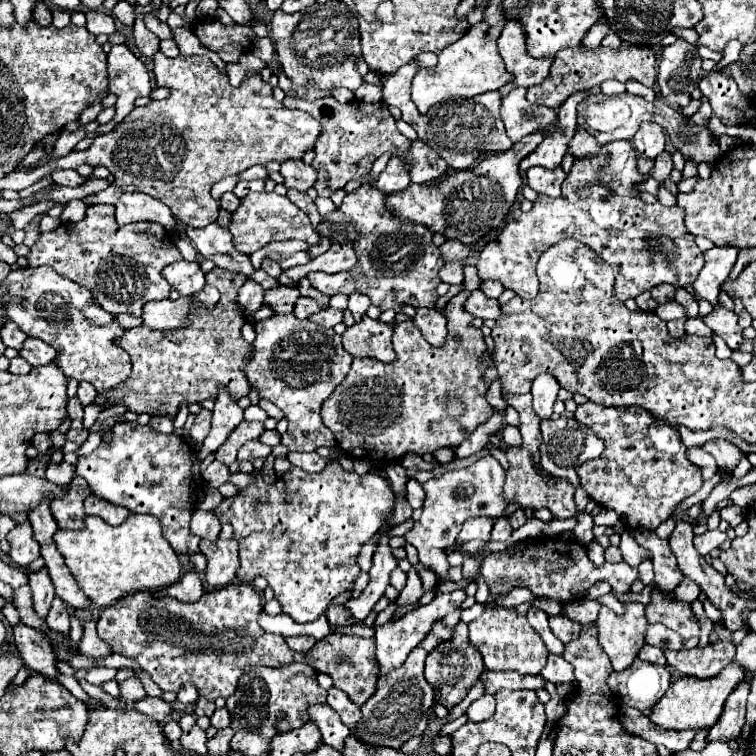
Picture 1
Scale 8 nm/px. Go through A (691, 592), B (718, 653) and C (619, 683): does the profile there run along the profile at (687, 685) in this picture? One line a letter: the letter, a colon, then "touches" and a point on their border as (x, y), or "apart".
A: apart
B: touches (708, 677)
C: touches (662, 695)

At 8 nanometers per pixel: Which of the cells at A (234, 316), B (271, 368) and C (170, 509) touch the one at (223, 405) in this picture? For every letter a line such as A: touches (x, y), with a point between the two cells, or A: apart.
A: touches (228, 392)
B: apart
C: touches (197, 455)

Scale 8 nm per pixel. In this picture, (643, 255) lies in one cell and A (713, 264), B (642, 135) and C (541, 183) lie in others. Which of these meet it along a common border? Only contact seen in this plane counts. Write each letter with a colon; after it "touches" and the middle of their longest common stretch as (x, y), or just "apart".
A: touches (700, 268)
B: touches (634, 147)
C: touches (560, 190)

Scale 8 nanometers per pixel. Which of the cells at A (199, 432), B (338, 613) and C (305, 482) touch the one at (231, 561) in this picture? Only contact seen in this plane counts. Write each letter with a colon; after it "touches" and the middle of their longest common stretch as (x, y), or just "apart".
A: apart
B: apart
C: touches (238, 552)

